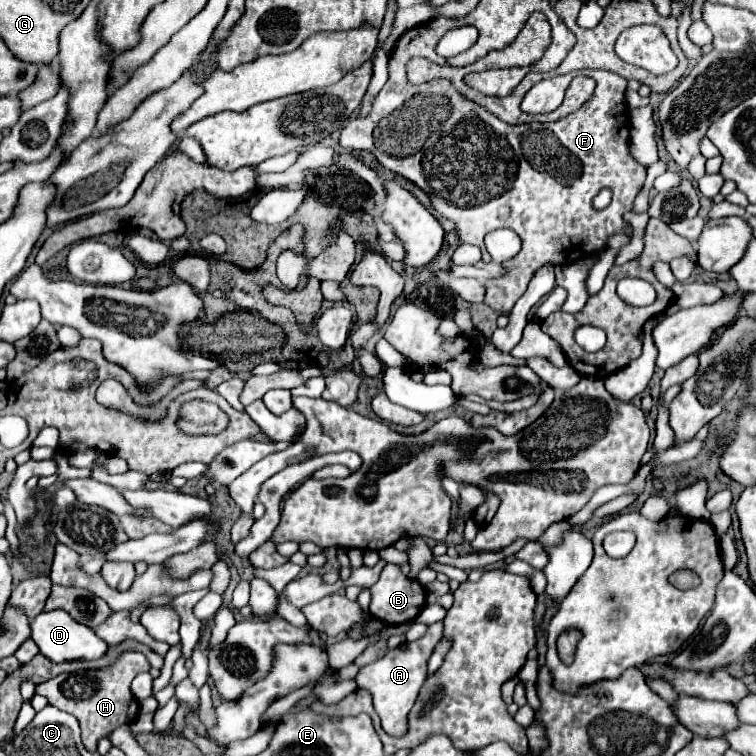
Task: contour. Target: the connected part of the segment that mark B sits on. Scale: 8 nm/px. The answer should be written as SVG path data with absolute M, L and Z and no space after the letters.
M389 563L381 579L369 589L371 613L387 625L411 623L423 609L427 593L417 579L403 575L399 565Z

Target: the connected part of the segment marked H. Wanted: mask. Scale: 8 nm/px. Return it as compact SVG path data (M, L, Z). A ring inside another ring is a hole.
M127 651L123 653L115 665L109 665L99 671L73 671L73 673L61 673L45 683L39 683L35 693L47 697L49 705L71 713L81 723L81 739L87 751L97 751L97 741L107 737L111 731L115 731L121 725L129 725L139 715L139 701L131 693L131 681L143 673L149 671L149 661L139 651Z

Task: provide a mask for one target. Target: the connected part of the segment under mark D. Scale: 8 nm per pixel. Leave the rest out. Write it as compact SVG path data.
M55 609L55 611L49 611L49 613L39 613L39 617L35 617L31 621L31 637L33 641L37 643L39 651L55 661L55 663L65 663L65 661L95 661L95 659L101 659L109 645L97 637L97 633L83 625L83 623L77 623L67 611L63 609Z

